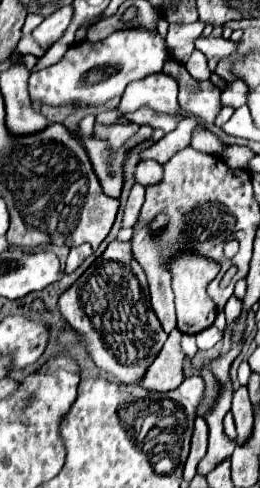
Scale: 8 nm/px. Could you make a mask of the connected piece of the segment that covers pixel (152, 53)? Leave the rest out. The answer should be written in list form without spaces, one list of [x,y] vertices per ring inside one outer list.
[[[133,26],[117,30],[99,42],[75,42],[57,64],[31,74],[29,94],[33,100],[51,106],[73,106],[75,102],[81,102],[83,106],[103,104],[115,96],[121,96],[129,82],[141,80],[153,72],[161,72],[167,60],[169,50],[165,40],[143,26]]]

